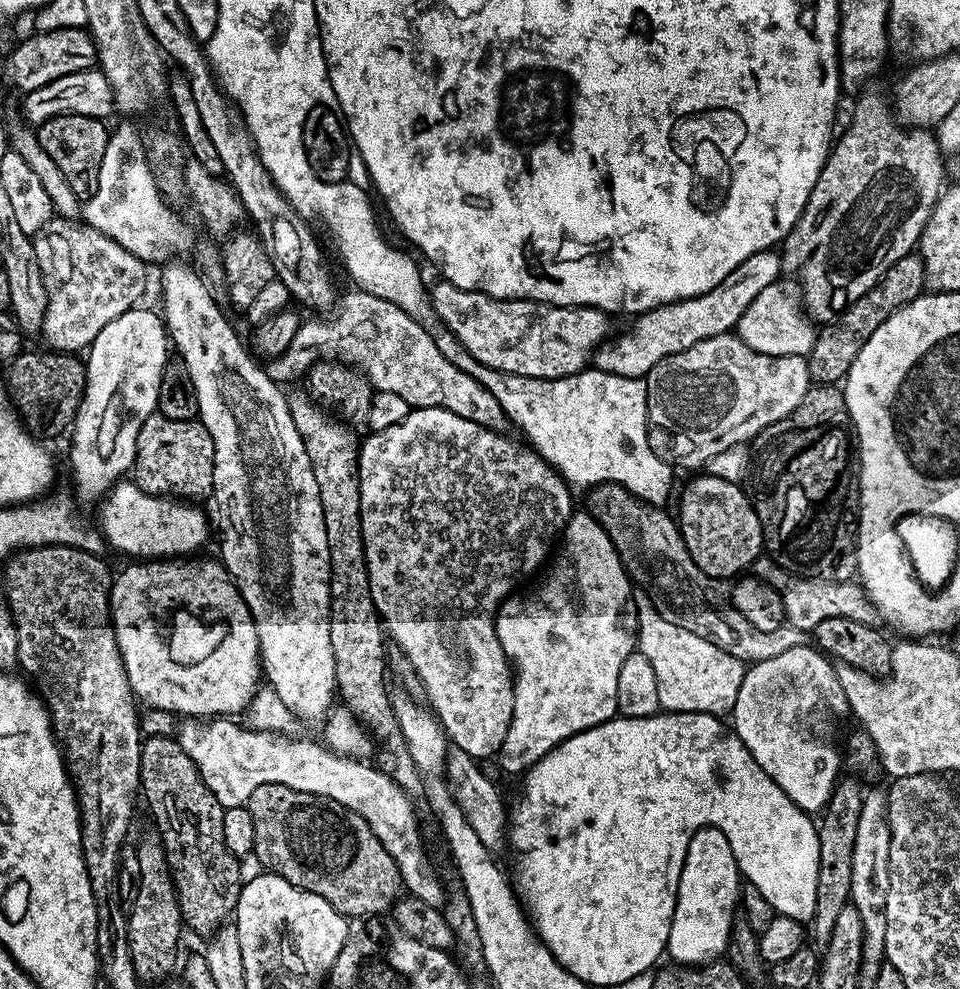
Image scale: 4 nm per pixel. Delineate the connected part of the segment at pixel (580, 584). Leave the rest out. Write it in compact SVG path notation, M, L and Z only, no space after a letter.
M580 510L573 511L572 517L569 518L568 524L565 528L562 529L562 539L558 544L558 552L560 548L560 557L556 560L556 565L552 568L552 573L537 586L533 592L528 592L525 596L520 596L521 594L513 594L508 597L507 600L503 600L500 603L499 608L496 610L496 633L498 634L498 642L502 642L502 650L505 654L508 655L509 661L514 669L514 683L512 689L514 690L514 714L510 718L510 730L506 730L506 738L502 742L498 753L498 761L500 760L500 768L504 772L517 772L517 774L523 774L532 767L533 764L536 764L540 759L549 752L551 748L556 747L557 744L560 744L563 740L570 739L574 734L579 732L585 732L588 728L593 728L599 724L604 724L606 721L613 719L617 715L616 711L616 699L618 698L618 670L622 670L622 662L626 662L626 658L634 651L638 644L638 629L636 627L636 602L634 599L634 585L628 575L628 571L624 568L624 563L620 560L620 555L618 550L614 546L614 542L609 538L608 532L602 525L600 521L596 519L595 515L591 511L585 510L585 512L580 512Z

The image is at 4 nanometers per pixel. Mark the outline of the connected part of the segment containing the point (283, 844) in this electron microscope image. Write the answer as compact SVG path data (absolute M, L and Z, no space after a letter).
M284 784L258 786L258 790L250 794L246 807L254 818L254 851L269 873L286 878L295 888L326 898L345 918L380 916L400 899L402 883L394 858L390 858L386 846L378 840L378 834L370 830L366 818L354 814L354 810L345 810L338 802L312 792L290 790Z

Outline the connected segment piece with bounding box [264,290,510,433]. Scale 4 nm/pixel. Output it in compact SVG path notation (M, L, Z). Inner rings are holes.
M351 290L352 292L348 292L339 297L338 305L335 307L334 313L336 314L332 317L328 316L326 318L312 318L310 320L305 319L301 321L300 326L298 328L298 332L296 332L292 342L290 342L290 346L283 351L281 355L271 357L267 364L265 365L265 372L267 377L272 381L284 384L286 380L296 380L300 376L301 378L312 368L312 366L319 361L319 358L323 359L337 359L341 363L350 364L353 367L357 367L360 369L364 376L367 377L368 381L372 384L373 391L382 392L382 393L392 393L396 394L400 398L405 399L408 406L413 408L440 408L440 409L448 409L451 413L458 414L459 417L466 418L468 421L478 422L479 425L484 425L488 429L493 429L496 432L505 433L510 426L510 421L508 416L502 410L502 408L498 405L498 400L494 398L492 394L481 383L477 382L476 379L470 377L468 374L462 372L462 370L458 369L458 367L454 366L452 362L449 361L448 358L442 355L441 350L437 346L437 342L435 340L435 335L426 329L423 328L419 323L421 322L417 317L411 316L409 312L406 310L402 310L400 307L396 305L395 299L389 298L387 295L381 294L375 296L374 294L370 294L369 292L361 292L359 290Z

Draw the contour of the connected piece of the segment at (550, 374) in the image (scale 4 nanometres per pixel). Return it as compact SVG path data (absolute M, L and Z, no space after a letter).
M447 282L439 283L430 288L431 311L436 311L439 323L449 328L458 342L462 342L462 346L466 346L466 350L470 350L470 354L482 362L482 366L490 366L494 370L539 380L578 374L593 363L596 349L610 336L609 313L600 308L567 308L557 304L543 304L537 300L499 300L484 292L471 292Z

